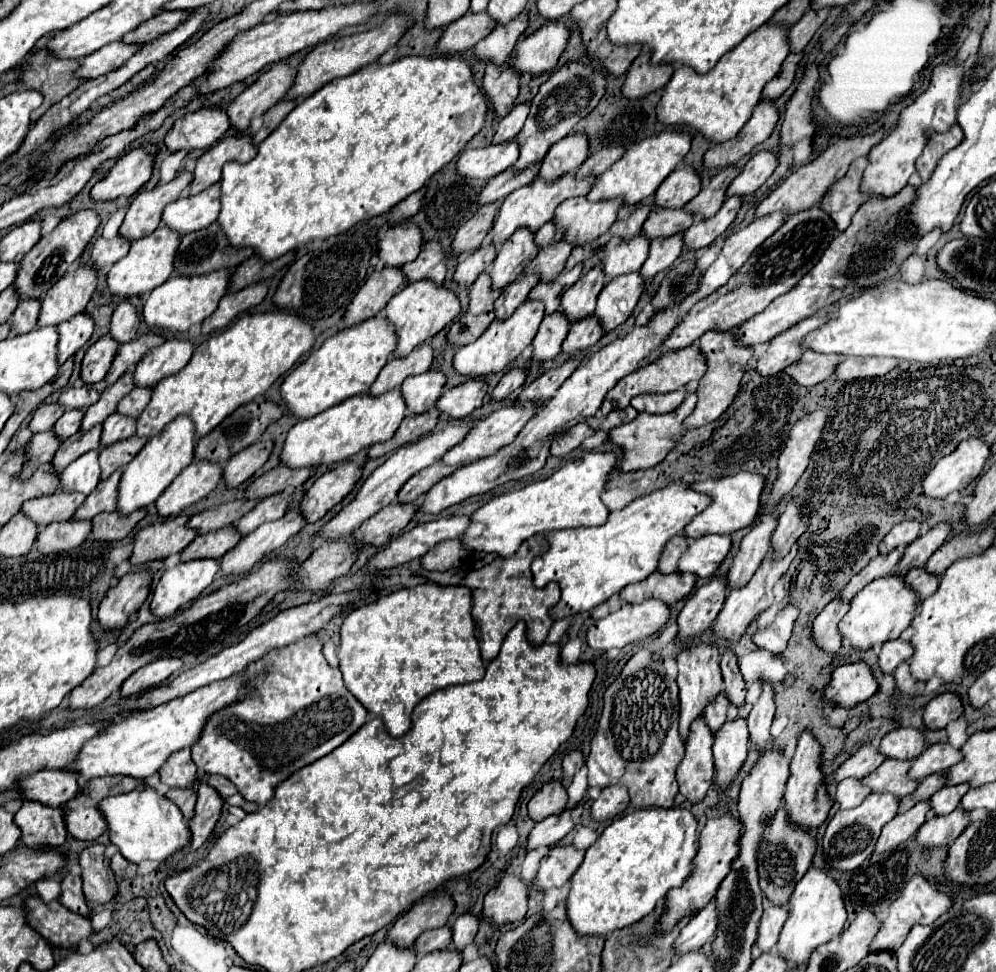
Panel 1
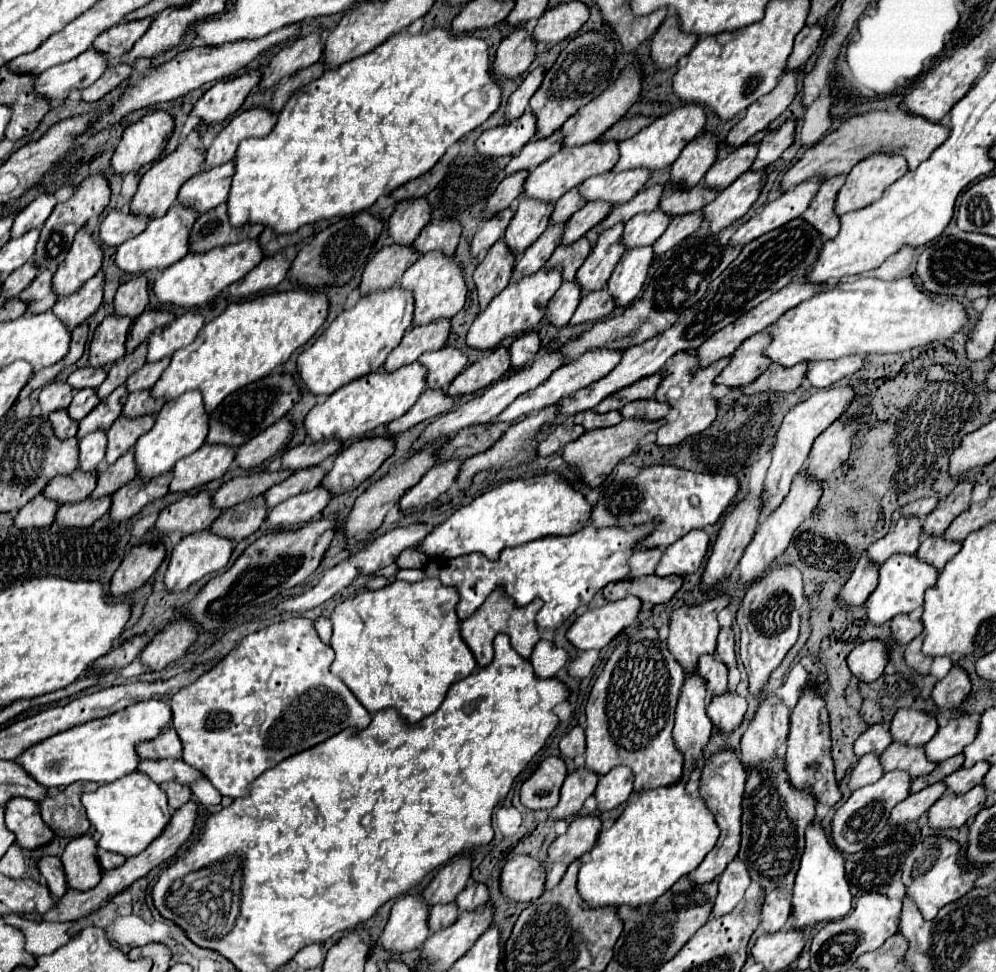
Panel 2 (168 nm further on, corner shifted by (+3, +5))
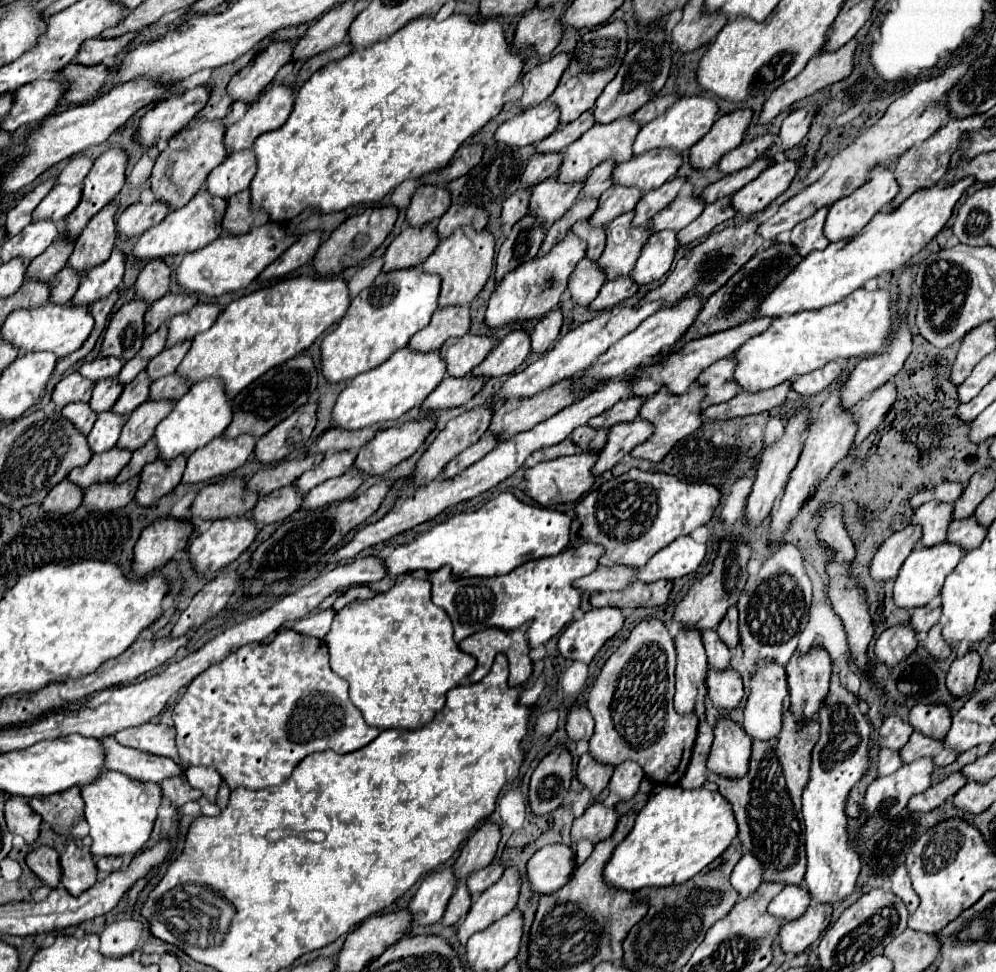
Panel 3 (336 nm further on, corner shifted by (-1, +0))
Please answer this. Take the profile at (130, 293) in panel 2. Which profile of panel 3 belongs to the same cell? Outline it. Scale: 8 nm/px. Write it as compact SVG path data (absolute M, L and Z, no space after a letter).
M156 259L156 263L146 263L146 267L136 279L134 291L138 299L152 305L154 301L158 301L168 293L168 287L170 287L170 269L164 261Z

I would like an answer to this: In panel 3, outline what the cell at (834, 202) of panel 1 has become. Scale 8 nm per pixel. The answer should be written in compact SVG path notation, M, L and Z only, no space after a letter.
M822 207L816 211L816 215L812 215L810 219L804 219L800 221L794 229L792 229L792 235L790 235L790 243L798 247L798 251L804 255L808 255L810 251L814 249L824 249L830 241L826 239L822 227L824 227L824 221L826 221L826 213L828 213L828 207Z

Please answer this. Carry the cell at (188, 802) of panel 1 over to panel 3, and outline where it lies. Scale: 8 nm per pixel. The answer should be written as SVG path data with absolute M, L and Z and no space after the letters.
M182 777L182 779L166 779L162 783L162 793L172 803L172 807L182 807L184 803L198 801L202 797L202 791L194 789L186 781L186 777Z

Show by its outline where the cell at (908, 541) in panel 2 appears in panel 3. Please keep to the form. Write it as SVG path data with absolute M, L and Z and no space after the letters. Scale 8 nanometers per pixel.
M936 501L924 503L914 511L910 525L922 527L920 545L932 547L944 543L946 529L950 523L950 513L952 513L952 503L936 503Z

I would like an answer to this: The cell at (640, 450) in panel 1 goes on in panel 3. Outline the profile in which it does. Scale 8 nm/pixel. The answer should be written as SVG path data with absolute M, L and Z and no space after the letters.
M580 451L576 455L570 457L558 457L552 461L542 461L530 469L526 469L526 481L528 481L528 495L548 507L548 505L556 505L556 503L570 503L570 501L578 501L582 495L592 491L592 485L596 481L596 475L592 473L592 463L596 465L600 451Z

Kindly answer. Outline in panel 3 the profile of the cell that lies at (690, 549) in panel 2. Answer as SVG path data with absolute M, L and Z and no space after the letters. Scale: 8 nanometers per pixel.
M680 537L660 549L642 569L638 569L638 579L642 583L652 583L658 579L674 581L694 573L702 565L704 557L706 545L696 543L692 537Z

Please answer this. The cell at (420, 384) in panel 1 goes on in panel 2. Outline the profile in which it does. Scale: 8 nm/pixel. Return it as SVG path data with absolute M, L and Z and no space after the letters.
M444 346L434 352L426 352L420 362L428 368L428 388L446 388L468 364L468 356L452 346Z

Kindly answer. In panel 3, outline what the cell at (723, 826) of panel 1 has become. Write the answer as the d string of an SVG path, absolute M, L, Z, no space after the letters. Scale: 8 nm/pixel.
M720 719L714 729L714 743L708 755L708 769L728 779L738 779L748 773L752 739L730 719Z

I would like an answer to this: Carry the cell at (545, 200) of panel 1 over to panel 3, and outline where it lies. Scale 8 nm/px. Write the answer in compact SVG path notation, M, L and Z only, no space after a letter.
M632 117L618 119L616 123L608 123L608 125L594 125L576 143L568 145L562 151L562 165L558 169L556 179L560 183L582 183L582 181L586 181L586 177L592 173L592 169L596 165L600 165L608 159L612 159L616 165L630 161L632 159L632 143L634 143L638 131L640 131L640 127Z

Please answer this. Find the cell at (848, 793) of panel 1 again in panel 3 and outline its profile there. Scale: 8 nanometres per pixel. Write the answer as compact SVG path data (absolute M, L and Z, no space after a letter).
M880 749L880 753L878 753L878 777L886 777L900 767L902 767L902 763L900 763L900 757L896 751Z

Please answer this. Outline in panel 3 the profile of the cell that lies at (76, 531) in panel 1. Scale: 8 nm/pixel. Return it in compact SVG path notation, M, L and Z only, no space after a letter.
M132 477L120 485L114 485L114 483L92 485L84 491L82 505L88 511L100 511L100 513L114 511L114 509L126 507L134 499L136 487L138 487L138 477Z

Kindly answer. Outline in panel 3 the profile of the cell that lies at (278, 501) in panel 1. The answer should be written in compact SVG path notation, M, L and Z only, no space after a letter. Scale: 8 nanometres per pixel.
M342 451L342 453L328 453L314 469L306 471L300 479L294 481L294 487L300 491L300 493L308 493L310 489L314 489L316 485L332 479L332 477L338 477L342 473L346 473L352 463L354 463L354 457L356 453L354 451Z

